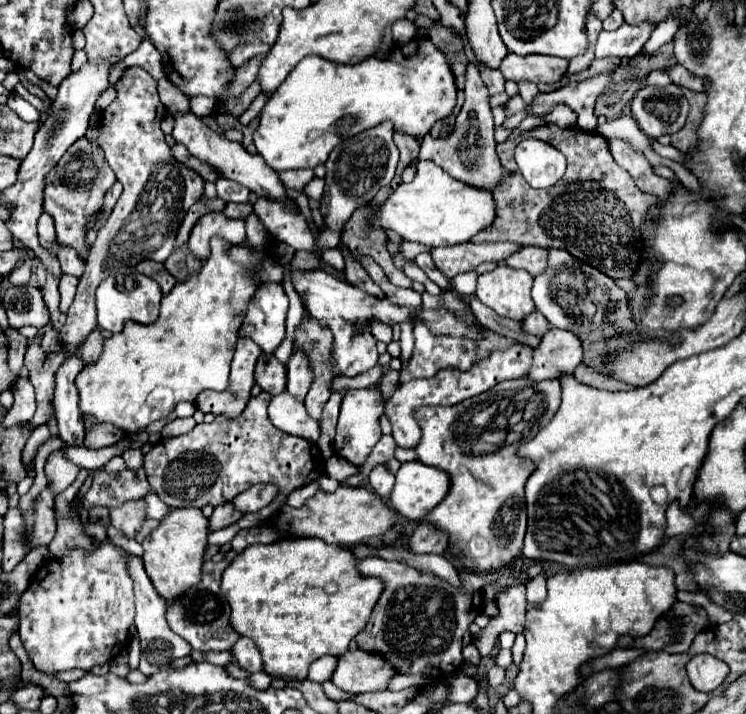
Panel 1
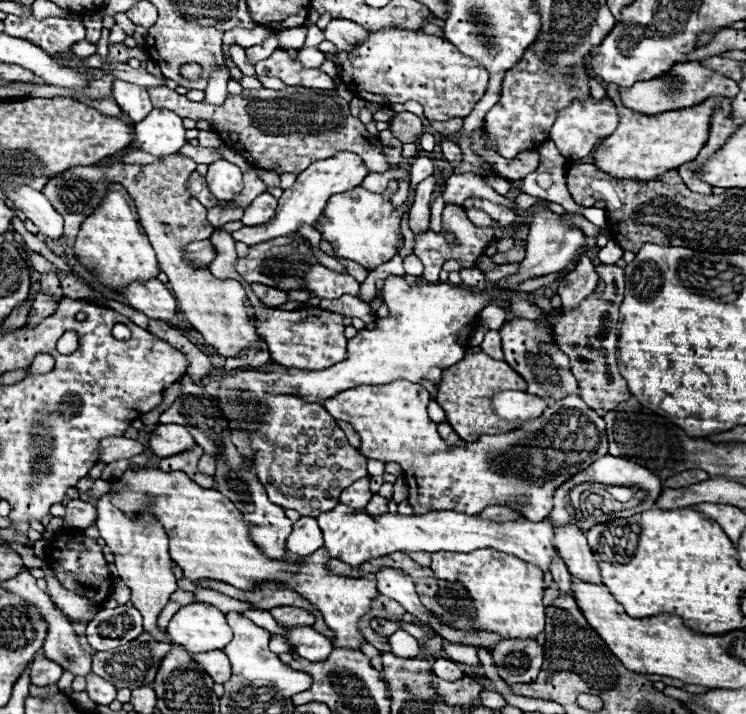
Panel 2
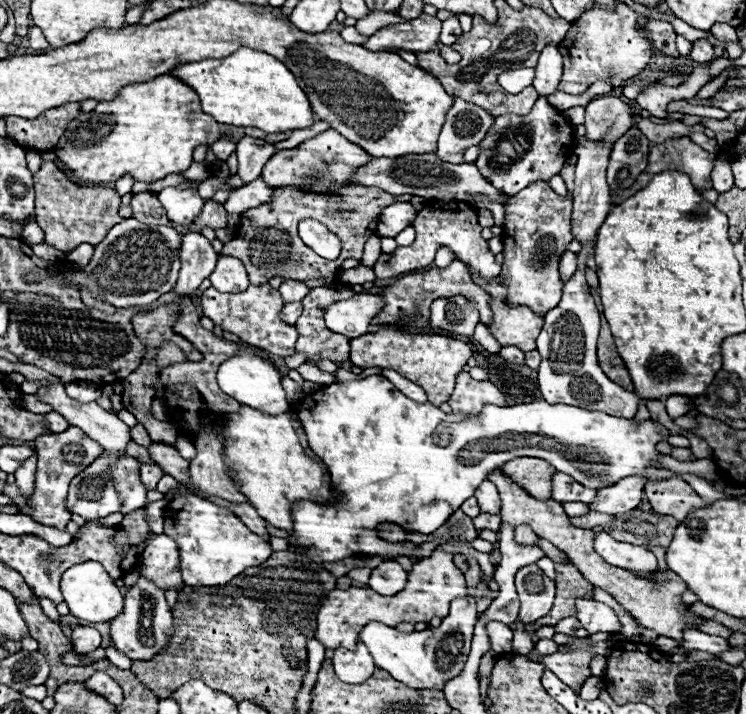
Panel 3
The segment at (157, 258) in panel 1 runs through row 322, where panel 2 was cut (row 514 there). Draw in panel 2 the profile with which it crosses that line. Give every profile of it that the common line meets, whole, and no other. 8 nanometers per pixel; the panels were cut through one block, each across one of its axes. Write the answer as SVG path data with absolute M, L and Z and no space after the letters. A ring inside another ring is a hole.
M70 500L66 504L66 516L64 516L64 526L68 528L88 528L96 520L96 508L84 500Z

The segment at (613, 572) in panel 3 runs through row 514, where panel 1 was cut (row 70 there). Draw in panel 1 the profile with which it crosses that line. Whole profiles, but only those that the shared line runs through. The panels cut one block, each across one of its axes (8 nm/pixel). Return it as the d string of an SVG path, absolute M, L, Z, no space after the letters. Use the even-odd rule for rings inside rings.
M508 54L502 64L500 72L506 80L530 80L534 84L554 84L558 82L568 70L568 60L558 56L518 56Z

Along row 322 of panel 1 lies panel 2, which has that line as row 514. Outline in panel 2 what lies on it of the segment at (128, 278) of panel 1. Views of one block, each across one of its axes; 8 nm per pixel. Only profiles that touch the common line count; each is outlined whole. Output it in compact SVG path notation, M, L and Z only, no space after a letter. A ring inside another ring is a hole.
M110 494L98 500L96 526L100 530L100 536L106 540L106 546L110 546L116 556L114 564L118 568L118 576L132 590L132 596L130 596L132 606L138 608L144 616L144 632L154 636L154 640L170 640L166 632L158 628L158 616L162 608L170 602L170 596L178 590L178 584L172 572L172 560L168 554L168 538L162 526L148 512L138 514L136 520L130 520L124 512L120 512L118 508L110 504Z

